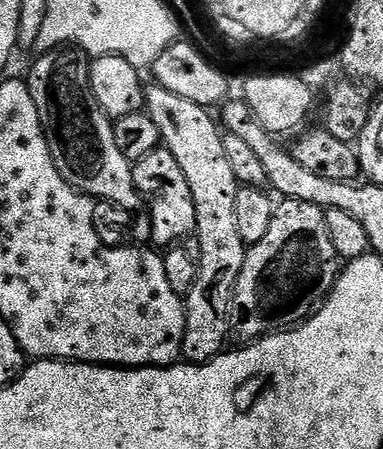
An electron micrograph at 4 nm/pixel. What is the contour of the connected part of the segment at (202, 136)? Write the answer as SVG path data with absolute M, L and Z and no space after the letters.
M155 82L147 85L144 102L146 113L160 132L163 147L174 154L174 162L182 166L182 174L186 174L186 182L190 182L190 194L196 211L194 236L200 242L202 262L198 278L186 297L182 356L189 364L204 364L225 351L228 332L230 336L232 291L242 270L246 251L242 234L238 234L238 222L234 219L234 198L238 185L234 170L230 170L230 161L226 158L221 125L207 107L178 97Z

